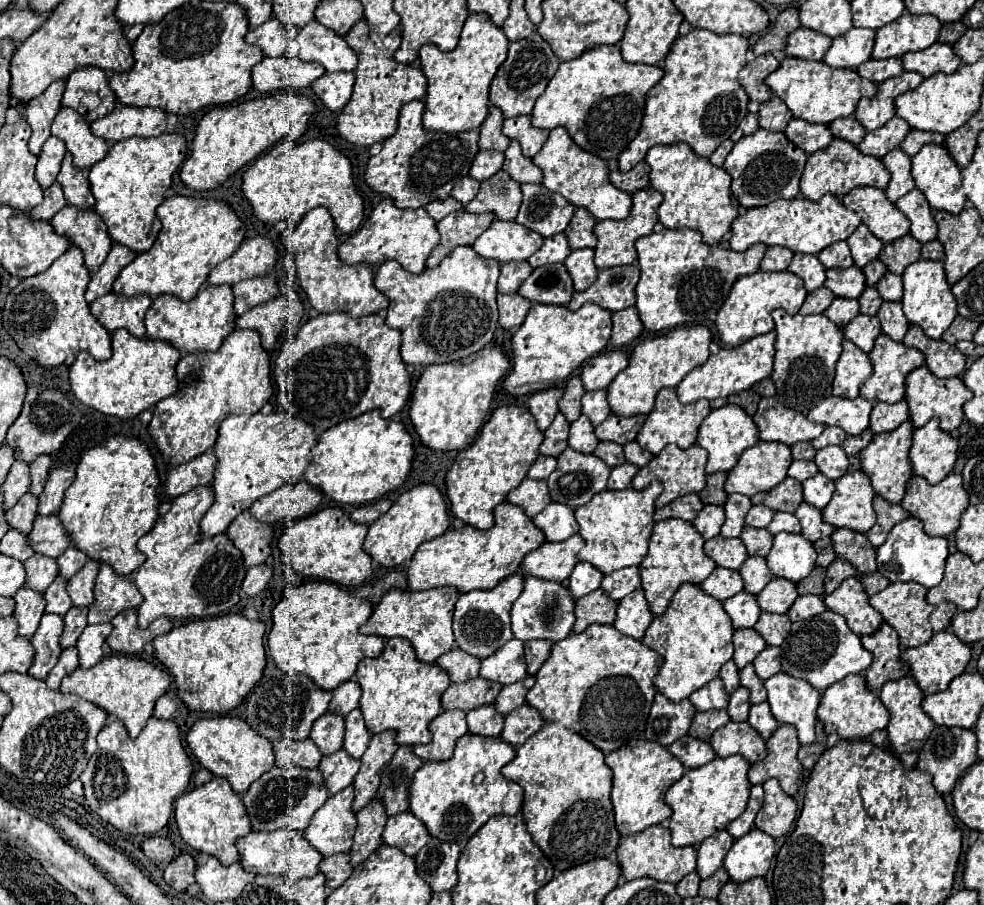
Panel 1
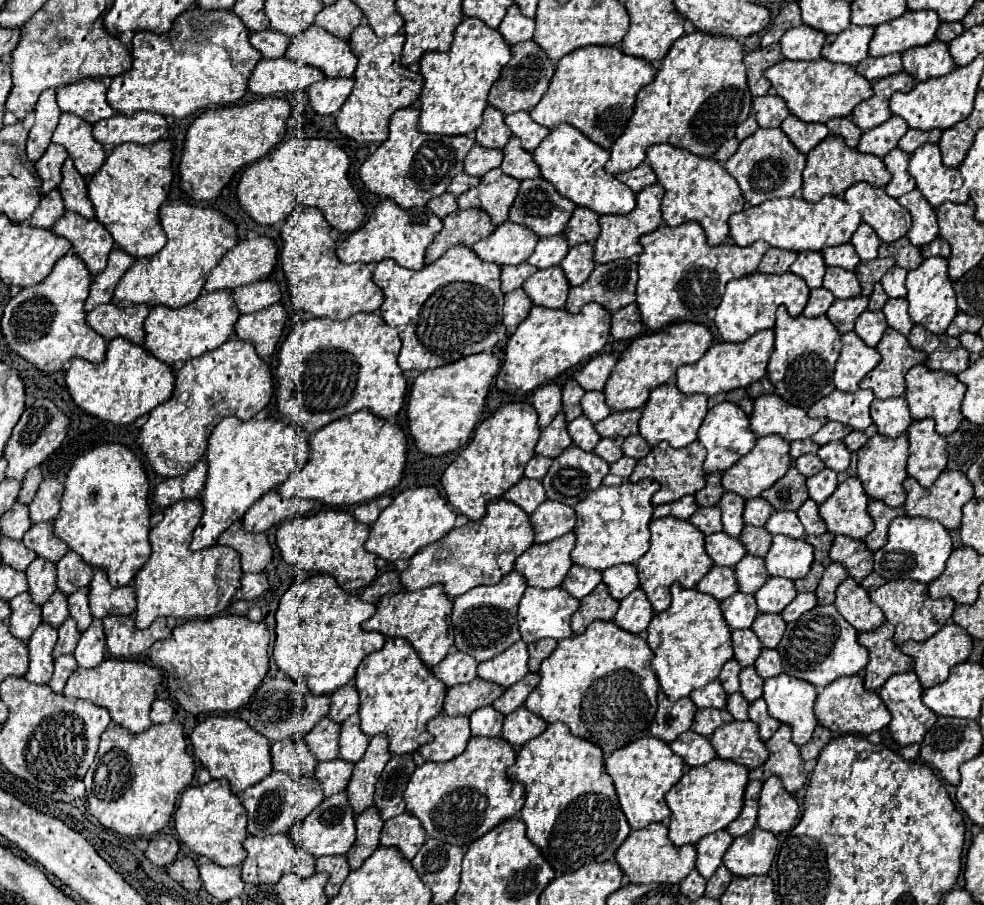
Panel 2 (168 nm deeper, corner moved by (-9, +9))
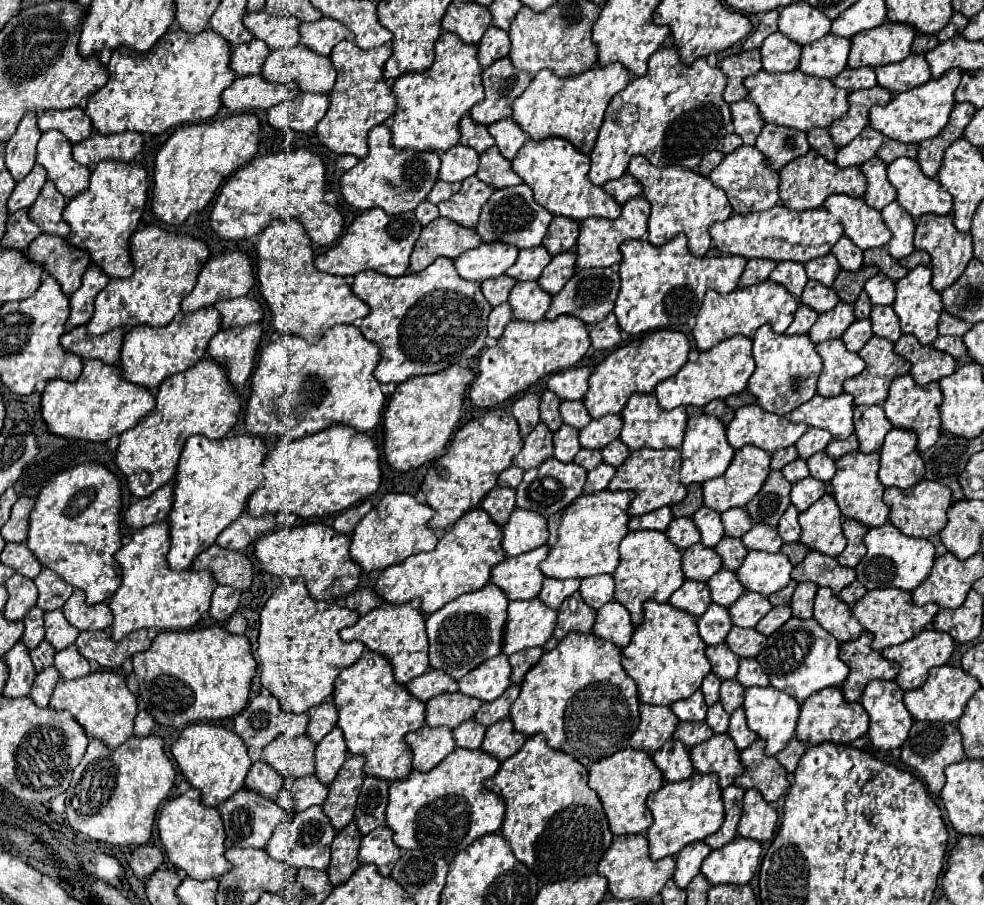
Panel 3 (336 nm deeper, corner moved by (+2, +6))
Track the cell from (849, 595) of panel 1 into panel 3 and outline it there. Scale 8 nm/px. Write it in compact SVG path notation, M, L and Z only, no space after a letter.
M819 588L815 594L813 618L833 636L837 642L857 640L863 632L861 624L851 616L849 606L845 606L829 588Z

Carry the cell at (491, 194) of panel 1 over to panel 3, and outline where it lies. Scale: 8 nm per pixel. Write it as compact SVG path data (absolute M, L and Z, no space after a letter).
M469 176L467 180L463 180L461 190L453 194L449 200L439 202L437 208L443 218L449 218L465 228L475 228L481 206L485 204L485 200L489 200L491 194L493 194L493 188L489 188L487 184L481 184L477 176Z

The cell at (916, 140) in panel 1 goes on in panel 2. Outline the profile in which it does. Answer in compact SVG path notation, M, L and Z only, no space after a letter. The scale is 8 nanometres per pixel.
M908 129L908 133L900 139L898 147L904 149L906 153L914 153L920 145L924 143L938 143L942 137L940 129L930 129L930 131L920 131L920 129Z

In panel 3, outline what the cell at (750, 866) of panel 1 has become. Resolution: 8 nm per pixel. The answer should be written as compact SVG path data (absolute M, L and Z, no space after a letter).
M737 836L703 860L701 874L709 884L747 884L759 868L759 856L759 842Z

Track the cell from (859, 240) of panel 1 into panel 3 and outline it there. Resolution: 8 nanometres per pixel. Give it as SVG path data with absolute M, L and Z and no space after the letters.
M847 236L837 240L831 254L837 258L841 270L847 270L847 272L857 272L863 264L863 252L859 248L855 248L855 244L851 240L847 240Z

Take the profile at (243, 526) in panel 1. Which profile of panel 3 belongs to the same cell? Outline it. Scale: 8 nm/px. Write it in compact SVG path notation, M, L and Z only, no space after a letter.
M217 544L201 552L191 568L209 570L217 584L231 586L239 592L249 590L253 580L251 560L243 552L225 552L223 548L217 548Z

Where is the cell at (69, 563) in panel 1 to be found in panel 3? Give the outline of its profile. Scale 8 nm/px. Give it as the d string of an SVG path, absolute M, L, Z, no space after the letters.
M45 570L33 582L39 590L37 606L45 612L61 608L74 591L73 586L67 584L62 578L53 576L53 572L45 572Z

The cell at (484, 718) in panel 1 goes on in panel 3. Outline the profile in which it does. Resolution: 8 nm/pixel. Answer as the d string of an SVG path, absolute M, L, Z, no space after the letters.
M467 720L461 724L461 728L453 730L453 738L457 738L457 748L467 748L467 750L479 750L481 742L485 736L485 726L481 726L475 720Z

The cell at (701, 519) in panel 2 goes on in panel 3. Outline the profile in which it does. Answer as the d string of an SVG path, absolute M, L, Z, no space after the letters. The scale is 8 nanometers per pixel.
M675 518L675 520L671 520L671 524L669 524L665 534L667 534L667 540L673 546L681 548L681 550L685 550L685 548L689 548L689 546L699 542L697 528L693 528L693 520L691 518Z

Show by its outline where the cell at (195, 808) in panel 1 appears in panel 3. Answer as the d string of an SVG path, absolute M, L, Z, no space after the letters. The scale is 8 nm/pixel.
M189 788L185 794L171 798L163 804L159 818L157 818L159 838L165 848L167 860L183 870L187 878L193 880L211 880L221 878L231 870L231 864L225 860L225 832L221 824L221 816L215 808L203 806L199 800L199 792L195 788Z

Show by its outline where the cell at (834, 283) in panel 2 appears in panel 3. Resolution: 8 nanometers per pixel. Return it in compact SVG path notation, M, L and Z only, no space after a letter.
M809 280L805 284L805 290L803 290L799 302L803 306L813 308L817 314L827 312L827 310L831 310L831 308L835 308L839 304L837 292L833 292L833 288L825 288L823 284L817 284L815 280Z

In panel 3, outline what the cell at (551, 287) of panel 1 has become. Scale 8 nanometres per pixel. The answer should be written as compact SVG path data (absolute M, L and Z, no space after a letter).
M517 282L507 302L513 308L515 320L537 322L545 316L545 310L551 304L551 296L543 292L537 282Z

